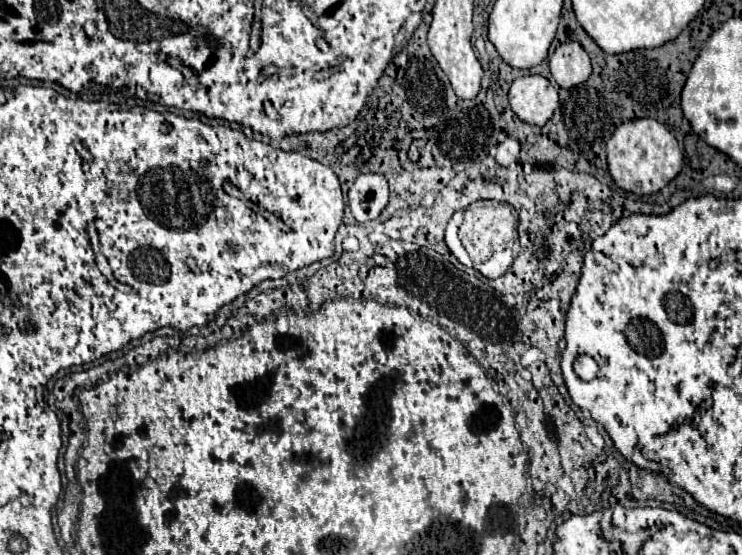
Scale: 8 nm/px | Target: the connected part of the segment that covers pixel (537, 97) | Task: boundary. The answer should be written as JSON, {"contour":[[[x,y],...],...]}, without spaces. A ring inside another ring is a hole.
{"contour":[[[529,74],[511,84],[509,104],[519,120],[543,126],[559,106],[559,96],[547,78]]]}

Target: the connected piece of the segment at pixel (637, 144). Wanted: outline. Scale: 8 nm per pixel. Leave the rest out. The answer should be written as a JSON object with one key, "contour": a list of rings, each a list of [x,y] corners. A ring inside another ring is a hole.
{"contour":[[[641,118],[621,124],[607,142],[609,174],[615,184],[637,196],[651,196],[665,188],[683,168],[683,152],[675,136],[657,120]]]}

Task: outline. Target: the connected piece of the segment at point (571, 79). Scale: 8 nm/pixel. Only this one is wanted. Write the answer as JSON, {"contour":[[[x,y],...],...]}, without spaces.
{"contour":[[[567,42],[549,58],[549,68],[561,88],[575,88],[591,76],[591,62],[587,52],[575,42]]]}

